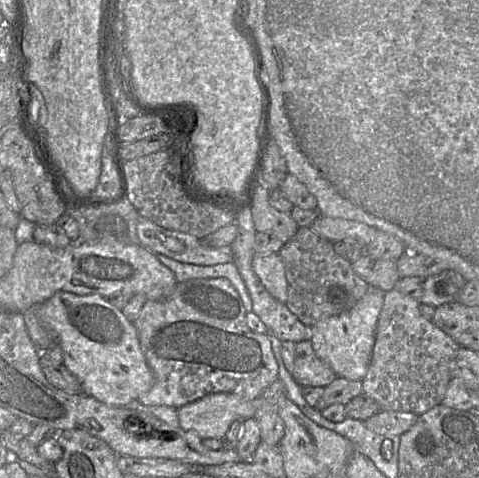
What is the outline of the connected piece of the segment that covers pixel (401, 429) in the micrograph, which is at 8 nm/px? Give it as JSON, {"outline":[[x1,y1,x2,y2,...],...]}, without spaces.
{"outline":[[379,410,363,422,369,430,377,435,400,436,415,424,417,418,418,415,412,412]]}

